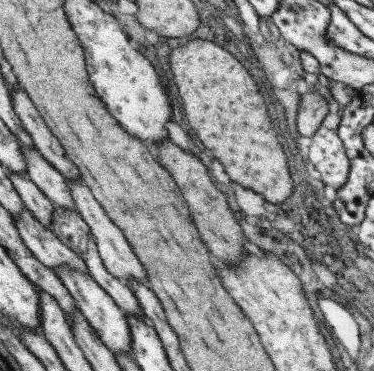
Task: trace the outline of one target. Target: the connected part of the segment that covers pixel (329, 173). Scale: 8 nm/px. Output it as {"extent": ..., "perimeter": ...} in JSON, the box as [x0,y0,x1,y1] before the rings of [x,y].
{"extent":[308,125,350,193],"perimeter":[[[322,125],[311,139],[308,160],[320,172],[323,189],[333,193],[347,182],[350,170],[343,141],[337,130]]]}

